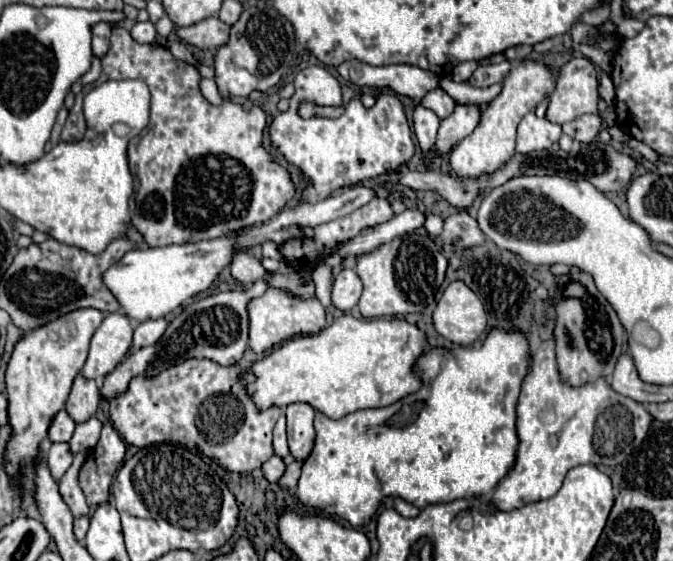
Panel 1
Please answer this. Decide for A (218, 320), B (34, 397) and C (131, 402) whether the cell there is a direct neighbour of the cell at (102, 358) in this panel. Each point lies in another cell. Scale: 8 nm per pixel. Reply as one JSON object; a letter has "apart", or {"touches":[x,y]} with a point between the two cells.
{"A":{"touches":[114,369]},"B":{"touches":[89,343]},"C":"apart"}

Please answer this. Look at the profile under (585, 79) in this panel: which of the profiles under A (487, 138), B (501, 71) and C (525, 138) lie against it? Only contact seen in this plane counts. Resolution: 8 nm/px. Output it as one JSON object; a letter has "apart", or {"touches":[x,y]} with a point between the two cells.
{"A":{"touches":[554,86]},"B":"apart","C":{"touches":[553,122]}}

